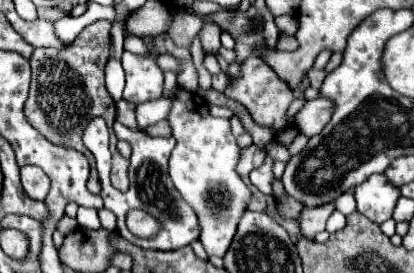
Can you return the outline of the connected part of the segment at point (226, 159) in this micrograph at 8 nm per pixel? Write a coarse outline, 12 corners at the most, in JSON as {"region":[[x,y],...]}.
{"region":[[176,85],[170,177],[224,257],[250,189],[230,121]]}

